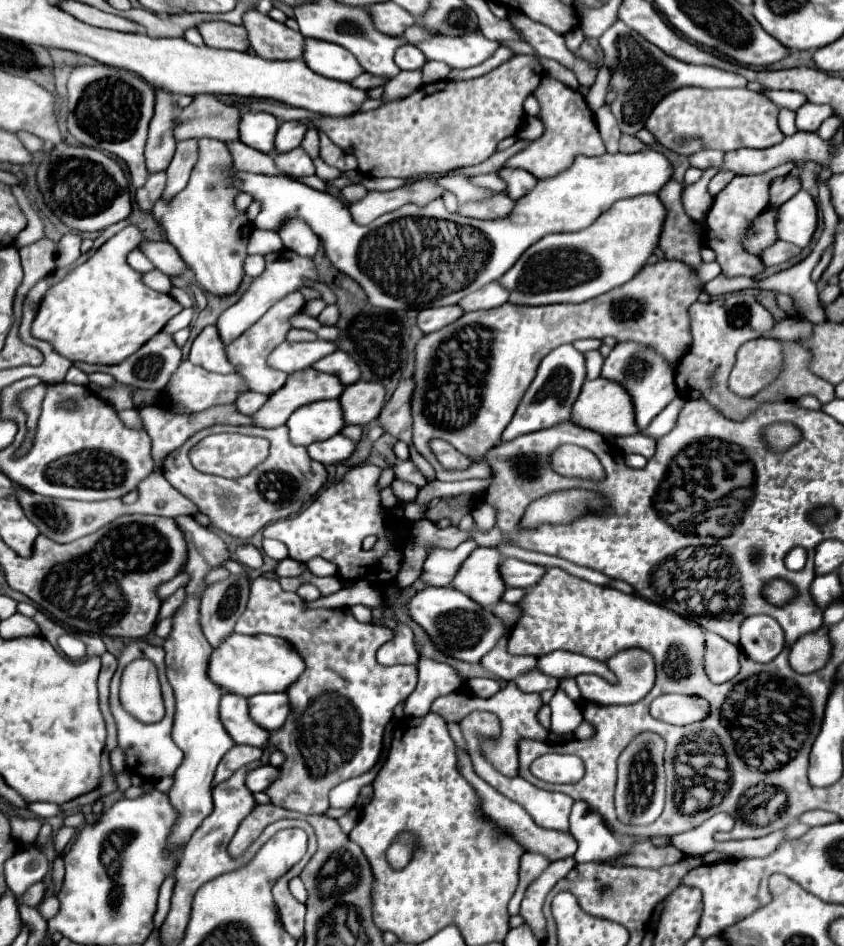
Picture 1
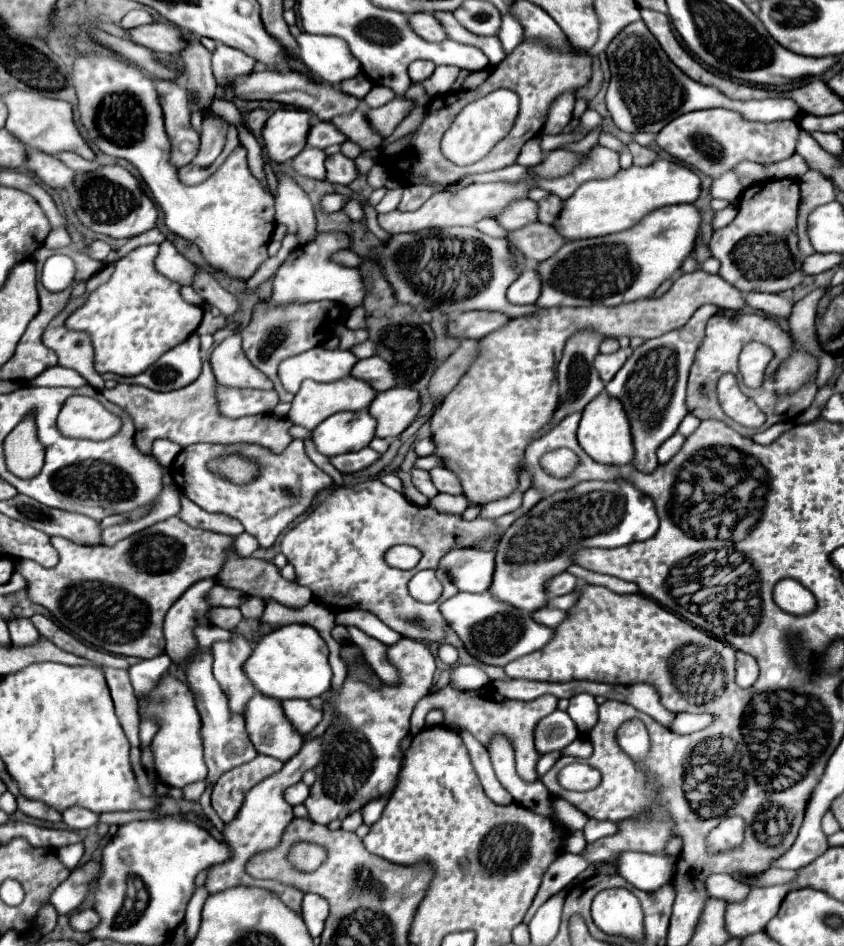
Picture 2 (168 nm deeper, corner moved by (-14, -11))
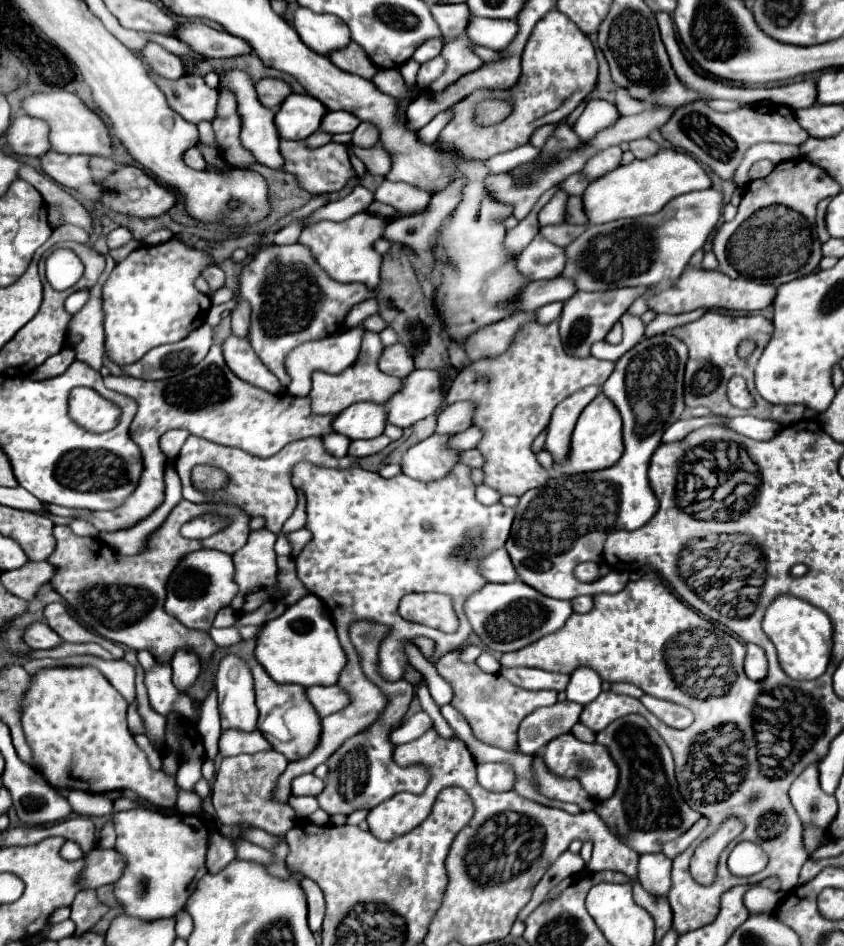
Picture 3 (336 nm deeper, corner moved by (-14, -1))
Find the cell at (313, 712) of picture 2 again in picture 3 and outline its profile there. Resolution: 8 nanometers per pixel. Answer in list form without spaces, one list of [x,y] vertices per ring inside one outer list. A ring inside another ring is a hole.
[[[336,684],[334,686],[312,686],[308,688],[308,698],[320,716],[334,714],[350,704],[348,692]]]

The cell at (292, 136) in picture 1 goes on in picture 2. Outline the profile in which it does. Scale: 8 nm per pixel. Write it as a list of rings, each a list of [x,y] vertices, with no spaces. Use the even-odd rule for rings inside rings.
[[[320,122],[320,124],[310,128],[308,138],[306,138],[306,146],[324,150],[324,148],[328,148],[332,144],[342,144],[344,140],[346,140],[344,134],[340,134],[330,122]]]

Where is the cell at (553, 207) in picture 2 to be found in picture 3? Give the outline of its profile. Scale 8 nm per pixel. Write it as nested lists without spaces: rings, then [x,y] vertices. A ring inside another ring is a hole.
[[[570,196],[566,222],[588,226],[588,216],[586,216],[586,212],[584,212],[584,204],[582,204],[582,198],[580,198],[580,196]]]

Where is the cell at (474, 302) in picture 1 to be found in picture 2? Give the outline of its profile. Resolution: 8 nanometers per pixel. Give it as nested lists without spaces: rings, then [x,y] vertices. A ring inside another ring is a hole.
[[[522,270],[520,278],[508,288],[508,302],[510,304],[534,304],[540,296],[540,280],[536,280],[534,270]]]

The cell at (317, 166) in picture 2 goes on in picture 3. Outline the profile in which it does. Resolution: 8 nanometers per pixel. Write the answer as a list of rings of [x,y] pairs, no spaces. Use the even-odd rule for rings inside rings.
[[[318,130],[318,132],[314,132],[310,138],[306,138],[308,140],[308,146],[312,146],[312,148],[318,148],[318,146],[324,146],[324,144],[328,144],[330,140],[332,140],[332,134],[328,134],[328,132],[324,132],[324,130]]]

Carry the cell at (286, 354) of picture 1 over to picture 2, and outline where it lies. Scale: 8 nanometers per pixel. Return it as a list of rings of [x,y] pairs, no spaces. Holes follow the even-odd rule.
[[[316,346],[308,352],[286,358],[278,366],[278,376],[282,386],[296,394],[300,384],[308,378],[316,382],[334,382],[346,378],[356,360],[358,358],[348,350],[324,350],[322,346]]]

